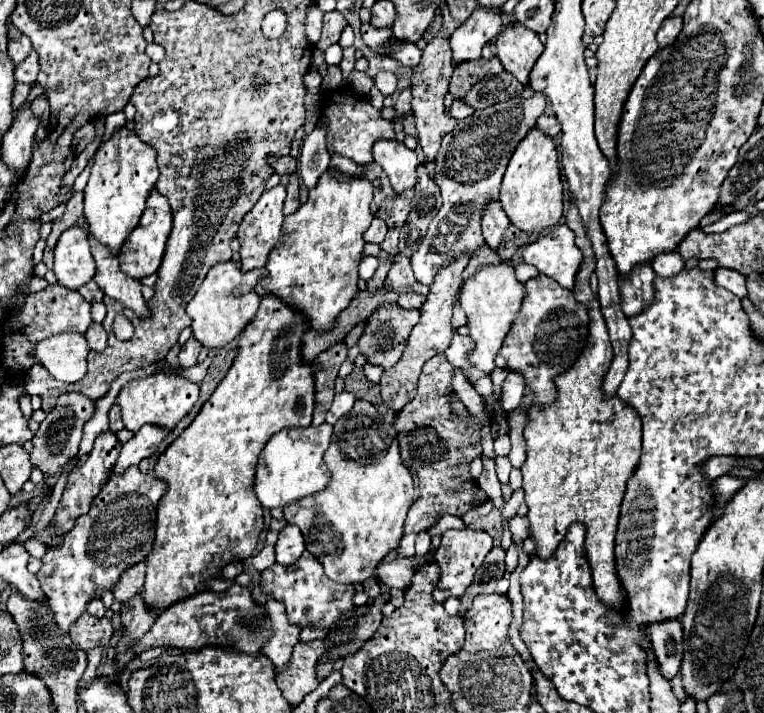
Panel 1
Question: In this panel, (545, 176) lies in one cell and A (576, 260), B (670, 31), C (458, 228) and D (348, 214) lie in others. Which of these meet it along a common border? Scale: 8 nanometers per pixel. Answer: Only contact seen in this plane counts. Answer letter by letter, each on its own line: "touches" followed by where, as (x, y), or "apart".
A: touches (547, 229)
B: apart
C: touches (510, 158)
D: apart

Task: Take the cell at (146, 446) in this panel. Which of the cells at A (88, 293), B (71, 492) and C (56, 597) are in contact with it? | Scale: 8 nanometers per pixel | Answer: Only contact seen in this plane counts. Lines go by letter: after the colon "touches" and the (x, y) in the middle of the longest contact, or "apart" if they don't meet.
A: apart
B: touches (116, 460)
C: touches (124, 470)

